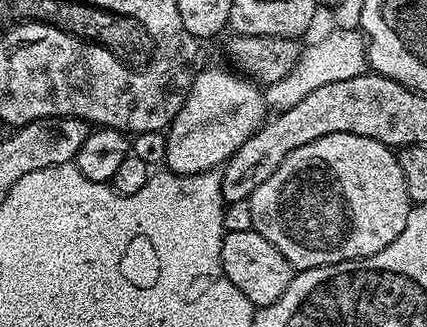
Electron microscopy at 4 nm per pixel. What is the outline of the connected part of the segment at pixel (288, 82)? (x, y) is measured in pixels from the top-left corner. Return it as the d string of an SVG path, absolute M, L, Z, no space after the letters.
M337 30L317 40L313 46L305 45L300 51L300 59L289 74L282 80L271 83L266 90L266 102L269 107L276 106L277 111L288 110L298 100L310 96L314 88L322 84L334 84L334 80L350 80L366 70L366 43L360 30Z

